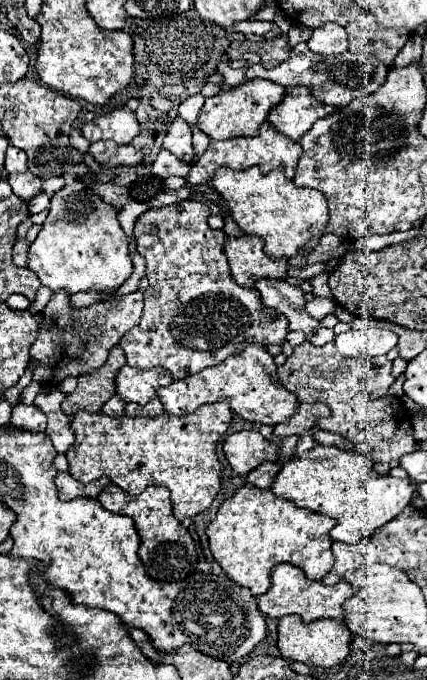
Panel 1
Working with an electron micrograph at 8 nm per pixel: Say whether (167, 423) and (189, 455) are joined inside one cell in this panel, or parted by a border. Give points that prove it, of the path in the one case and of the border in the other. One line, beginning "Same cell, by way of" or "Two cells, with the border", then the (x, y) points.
Same cell, by way of (192, 445)

